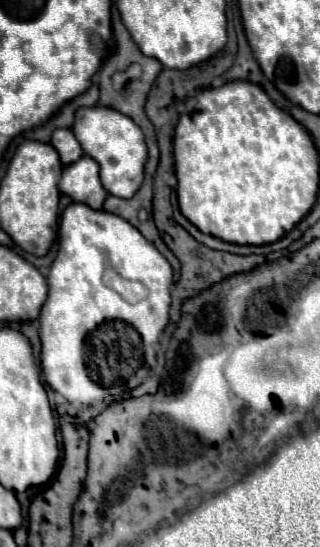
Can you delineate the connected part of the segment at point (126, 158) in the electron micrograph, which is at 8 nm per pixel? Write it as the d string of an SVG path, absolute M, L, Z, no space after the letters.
M96 105L96 107L82 107L76 111L72 131L78 137L84 153L88 157L94 157L94 161L98 161L102 185L106 185L106 191L116 197L130 199L142 185L144 165L148 161L148 149L144 143L142 129L120 111Z

